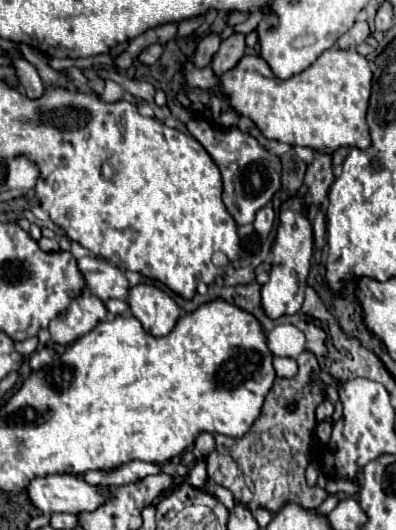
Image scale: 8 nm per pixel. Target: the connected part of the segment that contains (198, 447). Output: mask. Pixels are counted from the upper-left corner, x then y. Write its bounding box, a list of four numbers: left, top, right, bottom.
[194,432,216,460]

